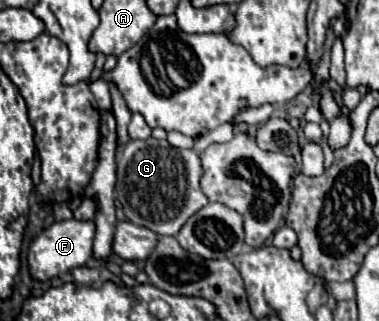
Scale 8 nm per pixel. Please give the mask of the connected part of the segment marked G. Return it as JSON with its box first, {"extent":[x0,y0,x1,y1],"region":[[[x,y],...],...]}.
{"extent":[117,137,209,235],"region":[[[149,137],[129,141],[117,155],[117,199],[123,205],[125,217],[157,235],[177,235],[185,221],[209,203],[199,185],[201,177],[203,167],[199,155],[193,149],[175,149],[165,139],[157,141]]]}

